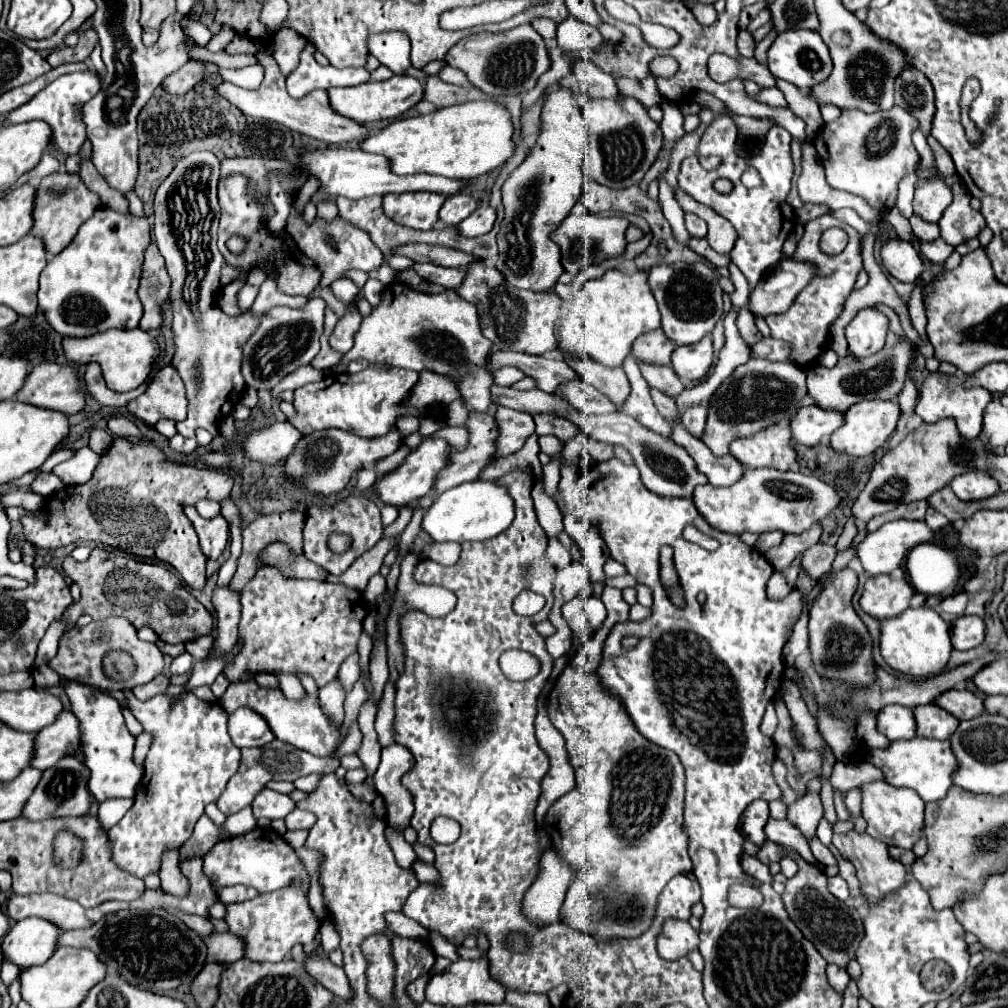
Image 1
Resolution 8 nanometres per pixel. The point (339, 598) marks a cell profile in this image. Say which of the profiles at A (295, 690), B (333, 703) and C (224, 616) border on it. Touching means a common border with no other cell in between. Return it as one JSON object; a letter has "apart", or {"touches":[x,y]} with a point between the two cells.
{"A":{"touches":[285,673]},"B":{"touches":[328,682]},"C":{"touches":[240,615]}}

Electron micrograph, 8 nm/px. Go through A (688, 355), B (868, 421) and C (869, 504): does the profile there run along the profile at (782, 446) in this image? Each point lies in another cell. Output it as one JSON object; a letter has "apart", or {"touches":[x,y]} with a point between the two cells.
{"A":"apart","B":"apart","C":"apart"}

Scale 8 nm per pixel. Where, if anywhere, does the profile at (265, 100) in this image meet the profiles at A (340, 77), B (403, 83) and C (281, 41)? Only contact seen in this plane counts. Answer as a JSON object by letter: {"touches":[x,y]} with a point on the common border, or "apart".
{"A":{"touches":[301,97]},"B":{"touches":[339,112]},"C":{"touches":[278,66]}}

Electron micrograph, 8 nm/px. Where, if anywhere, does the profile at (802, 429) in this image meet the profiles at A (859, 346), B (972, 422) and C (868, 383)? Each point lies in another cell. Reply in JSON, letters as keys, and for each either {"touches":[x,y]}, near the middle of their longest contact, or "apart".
{"A":"apart","B":"apart","C":{"touches":[829,409]}}

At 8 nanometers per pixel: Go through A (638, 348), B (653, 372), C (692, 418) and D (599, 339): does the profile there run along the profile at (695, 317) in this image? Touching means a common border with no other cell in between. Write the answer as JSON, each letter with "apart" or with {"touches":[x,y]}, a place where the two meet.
{"A":{"touches":[667,336]},"B":"apart","C":"apart","D":{"touches":[655,299]}}

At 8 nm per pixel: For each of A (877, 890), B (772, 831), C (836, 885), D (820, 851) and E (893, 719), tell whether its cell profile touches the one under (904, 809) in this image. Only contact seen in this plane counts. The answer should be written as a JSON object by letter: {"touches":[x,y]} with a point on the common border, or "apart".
{"A":{"touches":[870,834]},"B":"apart","C":"apart","D":"apart","E":"apart"}

